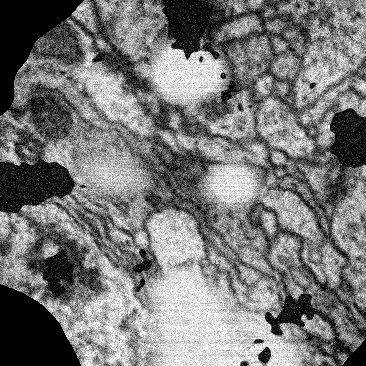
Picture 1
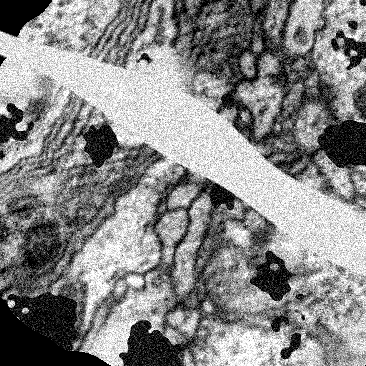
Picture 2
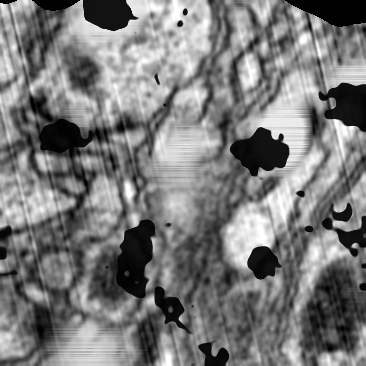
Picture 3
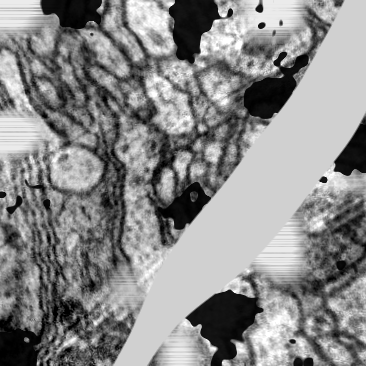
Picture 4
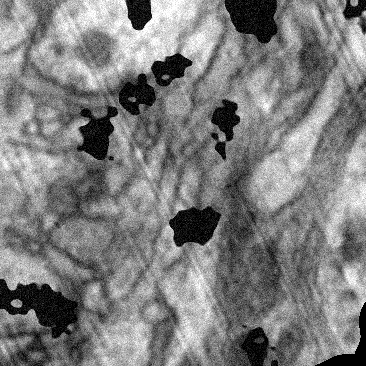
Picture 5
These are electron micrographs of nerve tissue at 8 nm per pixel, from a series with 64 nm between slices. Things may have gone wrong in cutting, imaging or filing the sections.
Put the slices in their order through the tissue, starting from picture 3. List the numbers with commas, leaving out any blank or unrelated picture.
3, 1, 5, 2, 4

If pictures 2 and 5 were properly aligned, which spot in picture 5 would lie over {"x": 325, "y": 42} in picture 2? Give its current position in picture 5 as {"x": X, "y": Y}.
{"x": 173, "y": 40}

